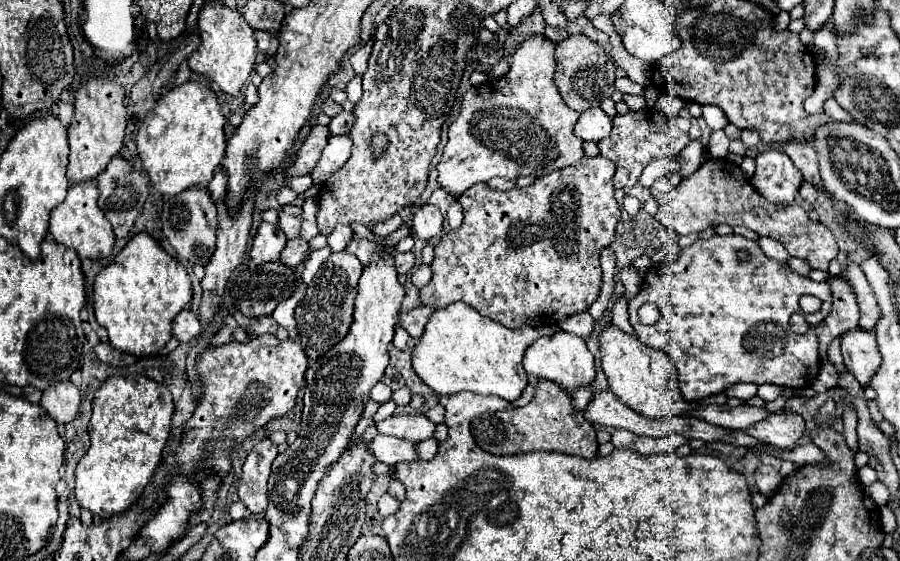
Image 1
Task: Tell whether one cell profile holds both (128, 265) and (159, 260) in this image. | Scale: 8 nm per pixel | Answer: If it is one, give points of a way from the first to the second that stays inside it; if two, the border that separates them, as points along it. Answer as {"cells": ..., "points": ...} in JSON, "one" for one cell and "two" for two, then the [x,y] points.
{"cells":"one","points":[[145,260]]}

